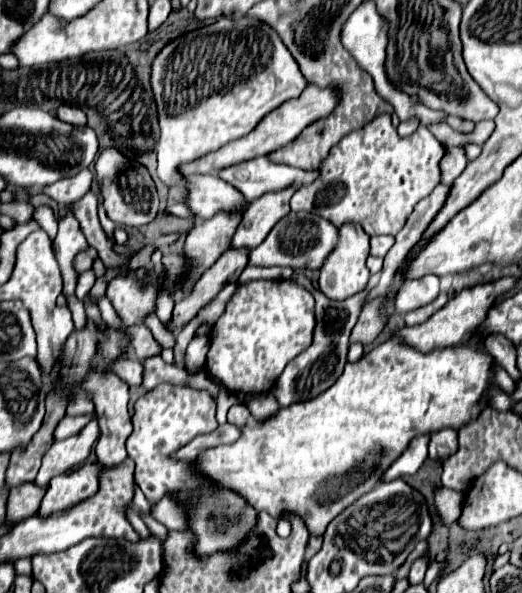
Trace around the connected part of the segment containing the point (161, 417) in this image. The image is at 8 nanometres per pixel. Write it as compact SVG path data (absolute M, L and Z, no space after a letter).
M163 382L137 400L133 432L127 438L129 458L137 464L137 486L143 490L151 504L157 504L163 496L169 496L185 510L187 530L195 536L191 550L197 556L235 552L247 542L249 534L257 526L257 510L247 504L241 494L223 486L215 486L211 478L197 470L195 460L179 460L171 456L189 444L195 436L213 430L217 424L215 408L215 396L209 390L195 390L191 386Z

